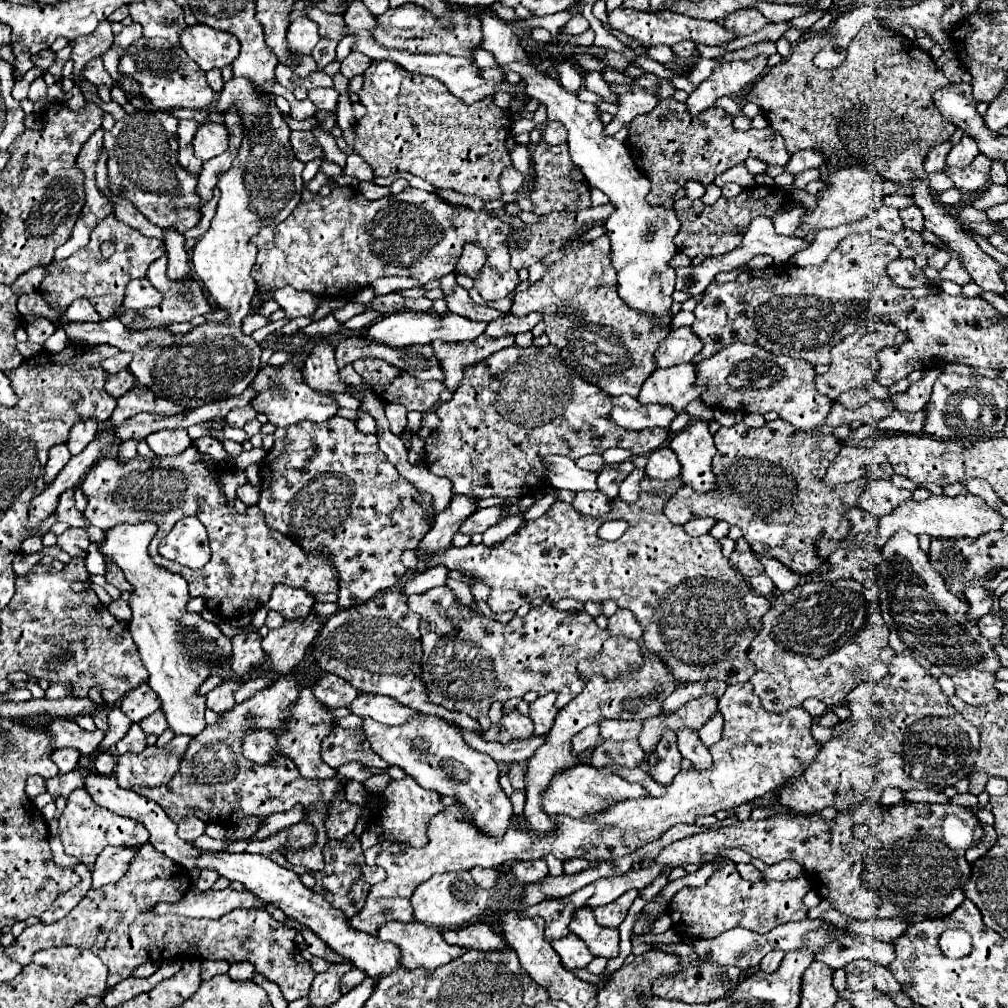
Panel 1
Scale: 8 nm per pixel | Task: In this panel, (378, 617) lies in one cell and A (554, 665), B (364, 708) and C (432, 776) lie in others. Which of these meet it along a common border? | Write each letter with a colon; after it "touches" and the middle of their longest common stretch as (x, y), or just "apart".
A: touches (420, 668)
B: touches (397, 701)
C: touches (438, 716)

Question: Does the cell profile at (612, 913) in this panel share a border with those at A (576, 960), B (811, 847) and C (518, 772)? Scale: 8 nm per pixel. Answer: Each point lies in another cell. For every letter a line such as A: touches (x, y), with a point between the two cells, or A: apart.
A: apart
B: touches (618, 897)
C: apart

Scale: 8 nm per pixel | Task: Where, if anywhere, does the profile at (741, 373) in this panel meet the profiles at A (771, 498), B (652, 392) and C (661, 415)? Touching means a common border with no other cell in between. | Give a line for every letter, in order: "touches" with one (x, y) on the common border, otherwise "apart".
A: touches (812, 429)
B: touches (696, 381)
C: apart

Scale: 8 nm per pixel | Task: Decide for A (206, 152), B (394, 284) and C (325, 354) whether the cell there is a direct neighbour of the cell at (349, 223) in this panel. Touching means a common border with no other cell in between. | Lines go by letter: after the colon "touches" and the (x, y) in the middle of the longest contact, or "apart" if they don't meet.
A: apart
B: touches (397, 276)
C: apart

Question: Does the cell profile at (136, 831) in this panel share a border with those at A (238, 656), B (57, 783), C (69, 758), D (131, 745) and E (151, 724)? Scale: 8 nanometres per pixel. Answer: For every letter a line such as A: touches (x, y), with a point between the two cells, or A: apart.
A: apart
B: touches (73, 791)
C: apart
D: apart
E: apart

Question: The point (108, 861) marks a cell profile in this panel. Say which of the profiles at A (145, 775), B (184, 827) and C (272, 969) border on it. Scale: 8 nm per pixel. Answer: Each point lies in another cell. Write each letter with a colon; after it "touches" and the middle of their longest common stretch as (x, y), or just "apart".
A: apart
B: apart
C: touches (122, 877)

